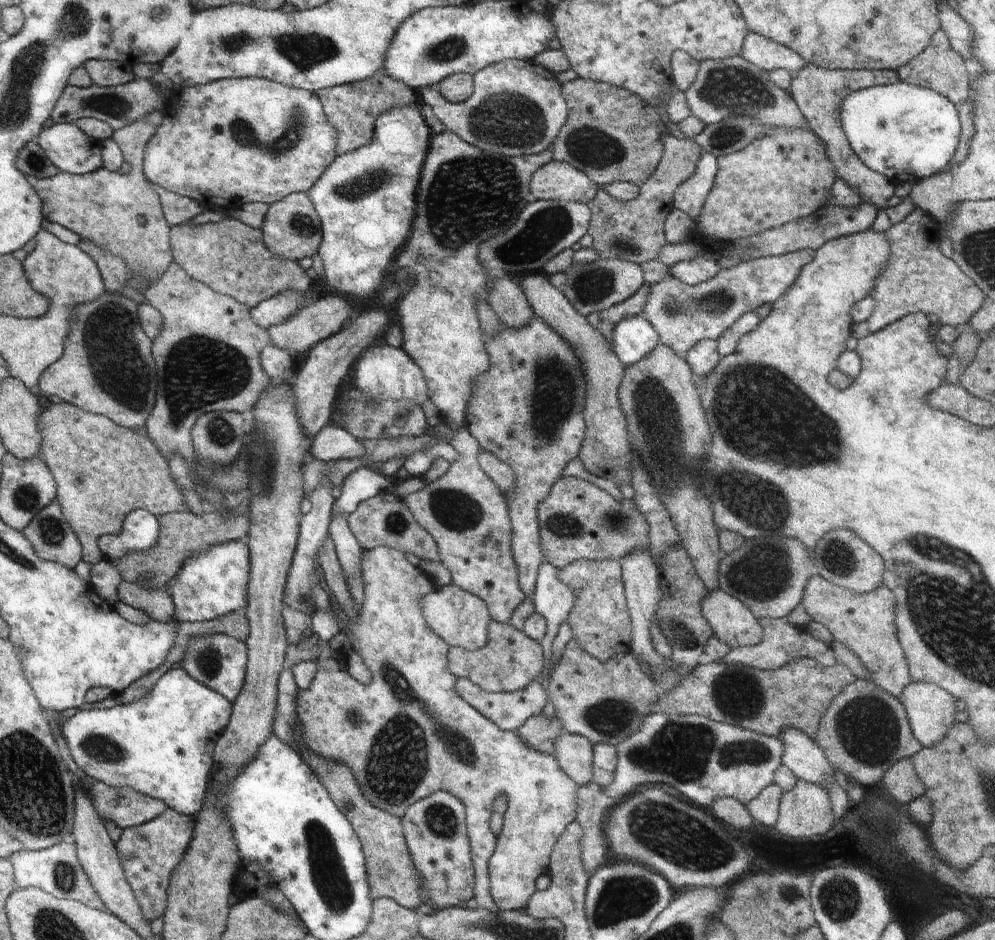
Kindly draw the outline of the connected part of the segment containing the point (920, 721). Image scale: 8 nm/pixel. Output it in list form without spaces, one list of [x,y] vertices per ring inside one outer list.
[[[916,681],[911,682],[904,688],[904,694],[902,694],[900,701],[905,708],[914,738],[923,747],[932,748],[933,744],[938,744],[940,740],[944,740],[948,728],[956,723],[955,714],[958,712],[955,706],[956,700],[950,692],[936,686],[936,684]]]

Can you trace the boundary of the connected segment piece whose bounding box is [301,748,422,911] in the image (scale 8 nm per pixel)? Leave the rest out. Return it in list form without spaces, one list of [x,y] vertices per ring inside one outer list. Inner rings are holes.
[[[306,748],[302,750],[301,757],[305,762],[309,762],[309,767],[315,772],[336,807],[352,824],[354,832],[358,835],[360,844],[362,844],[364,858],[366,858],[366,872],[368,872],[368,884],[370,884],[372,899],[390,898],[396,900],[400,906],[416,911],[416,908],[422,904],[422,898],[420,898],[420,874],[416,872],[416,868],[412,864],[412,857],[404,838],[401,818],[374,808],[362,796],[362,791],[356,784],[352,770],[346,764],[324,760],[322,756],[316,756],[316,754],[308,752]]]

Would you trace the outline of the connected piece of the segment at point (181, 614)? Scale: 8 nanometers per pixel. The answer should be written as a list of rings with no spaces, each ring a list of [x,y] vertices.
[[[244,541],[218,543],[187,558],[176,577],[166,589],[175,606],[178,622],[206,622],[224,614],[243,611],[247,607],[247,588],[250,582],[250,552]]]

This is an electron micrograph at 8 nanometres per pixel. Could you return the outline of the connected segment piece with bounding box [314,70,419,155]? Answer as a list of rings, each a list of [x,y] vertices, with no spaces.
[[[382,70],[365,81],[323,88],[314,93],[322,103],[328,122],[338,132],[337,155],[352,152],[352,150],[368,144],[368,140],[371,140],[372,132],[374,132],[374,120],[388,108],[398,108],[404,104],[417,104],[419,101],[419,95],[410,90],[406,84],[386,76]]]

